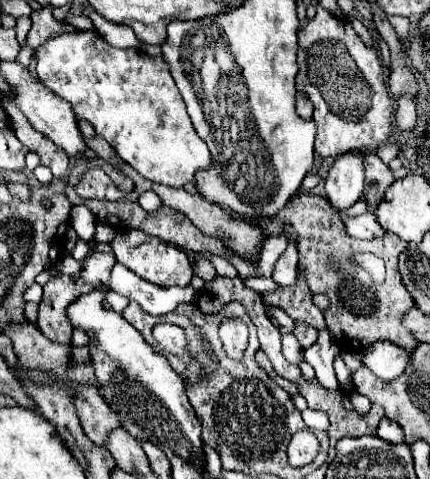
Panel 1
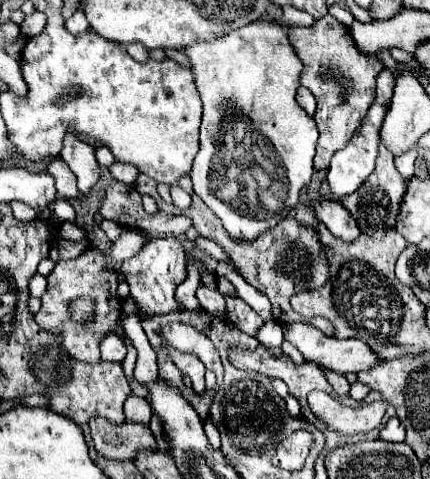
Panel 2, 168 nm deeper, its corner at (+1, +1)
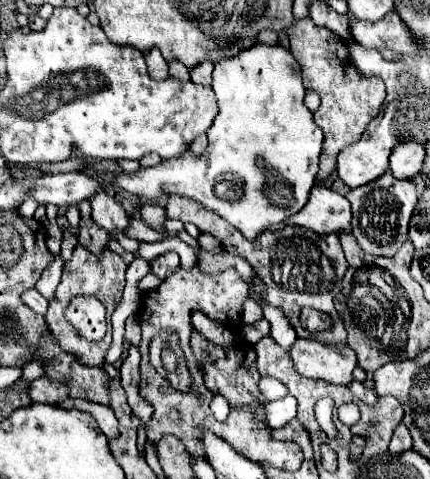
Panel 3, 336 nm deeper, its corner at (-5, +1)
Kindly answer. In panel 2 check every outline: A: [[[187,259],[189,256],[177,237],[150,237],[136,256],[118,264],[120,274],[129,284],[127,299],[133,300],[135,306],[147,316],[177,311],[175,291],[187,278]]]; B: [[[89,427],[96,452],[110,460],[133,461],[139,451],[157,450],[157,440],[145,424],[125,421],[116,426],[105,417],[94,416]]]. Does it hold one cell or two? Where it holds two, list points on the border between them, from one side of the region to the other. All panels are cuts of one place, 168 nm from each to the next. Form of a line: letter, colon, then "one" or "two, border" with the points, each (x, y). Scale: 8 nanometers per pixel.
A: one
B: one

